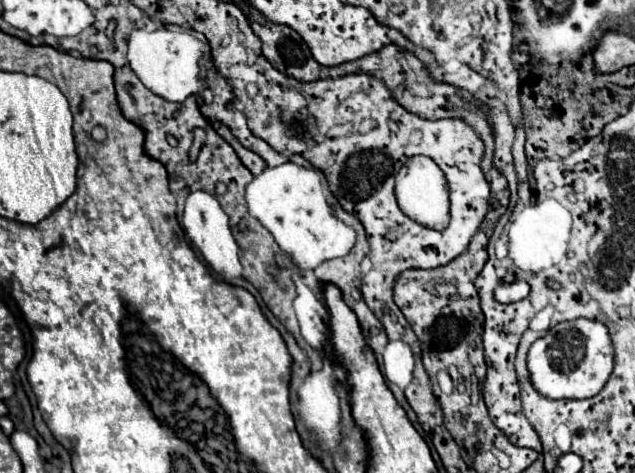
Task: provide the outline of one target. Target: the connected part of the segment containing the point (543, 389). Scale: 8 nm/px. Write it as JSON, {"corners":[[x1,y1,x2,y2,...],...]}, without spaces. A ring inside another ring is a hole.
{"corners":[[574,319,554,325,528,351,528,371,536,391,550,399,588,399,608,381,614,369,614,345,608,327,592,319]]}

